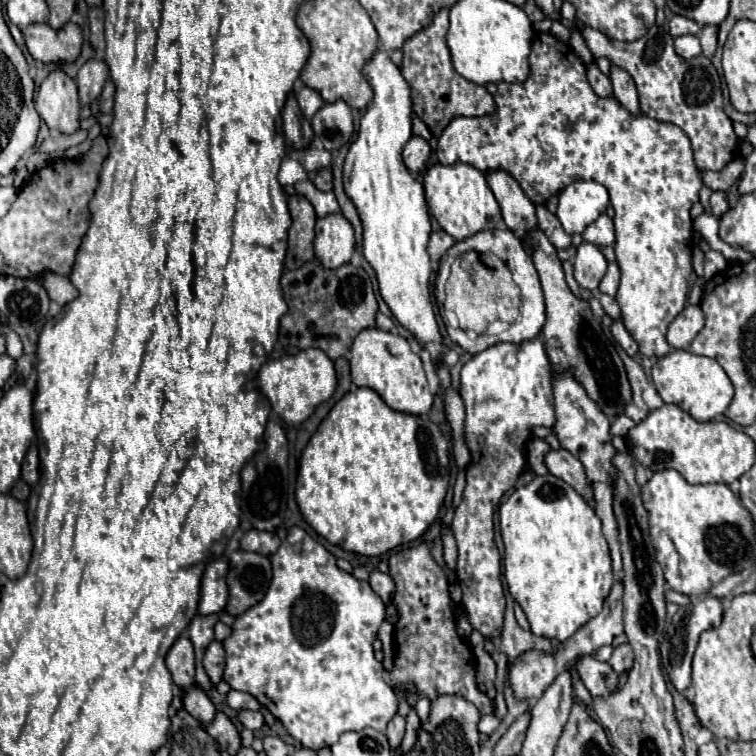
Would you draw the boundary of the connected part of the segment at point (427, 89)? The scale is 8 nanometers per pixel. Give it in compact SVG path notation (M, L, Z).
M441 8L431 26L423 28L403 44L401 74L413 92L413 112L429 126L433 136L439 136L455 116L491 116L495 100L485 86L473 84L459 76L451 64L451 52L445 36L449 30L449 8Z

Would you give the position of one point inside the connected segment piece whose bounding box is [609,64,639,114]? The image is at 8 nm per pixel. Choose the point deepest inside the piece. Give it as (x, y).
(624, 88)

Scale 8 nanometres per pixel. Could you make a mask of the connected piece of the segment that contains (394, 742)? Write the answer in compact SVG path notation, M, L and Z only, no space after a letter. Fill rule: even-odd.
M395 714L387 726L387 738L389 738L389 744L393 750L401 744L403 734L405 734L405 718L401 714Z

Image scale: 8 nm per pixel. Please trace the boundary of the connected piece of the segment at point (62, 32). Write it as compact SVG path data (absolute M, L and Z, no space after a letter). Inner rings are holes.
M35 22L23 30L23 36L31 56L45 64L59 60L73 62L79 56L83 44L81 28L73 22L67 22L59 30L53 30L45 22Z

